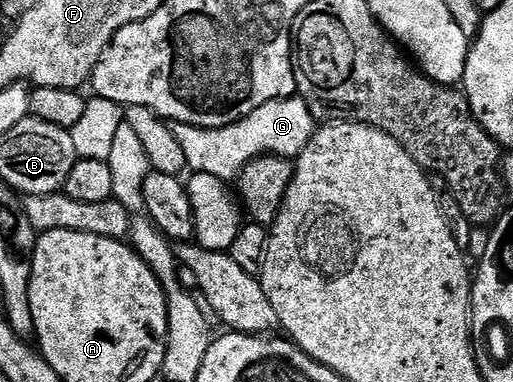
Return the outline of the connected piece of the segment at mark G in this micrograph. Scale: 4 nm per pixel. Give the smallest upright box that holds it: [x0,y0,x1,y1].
[170,97,316,183]

